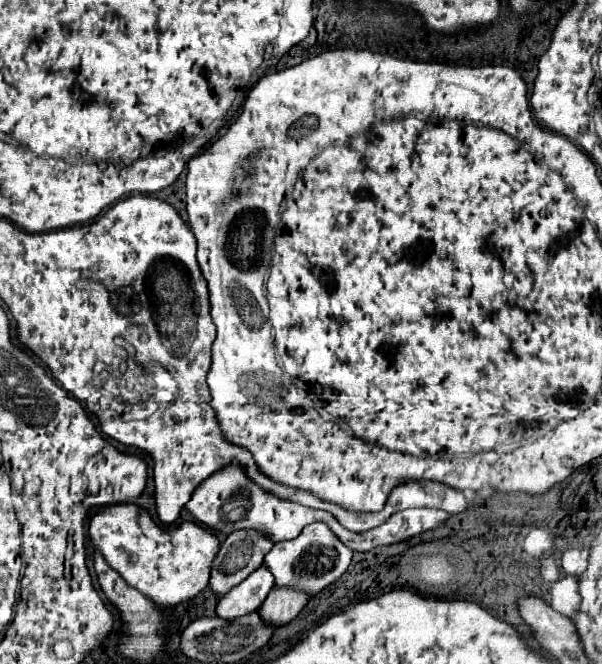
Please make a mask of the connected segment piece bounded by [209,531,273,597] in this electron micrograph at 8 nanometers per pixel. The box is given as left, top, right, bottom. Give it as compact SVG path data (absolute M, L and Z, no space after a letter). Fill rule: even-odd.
M235 531L229 535L213 559L209 589L219 597L229 593L263 563L271 547L273 543L261 539L255 531Z

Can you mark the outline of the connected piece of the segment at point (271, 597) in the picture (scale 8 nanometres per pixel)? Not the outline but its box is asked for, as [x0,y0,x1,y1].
[259,587,309,627]

